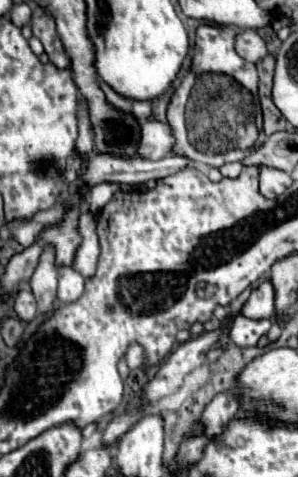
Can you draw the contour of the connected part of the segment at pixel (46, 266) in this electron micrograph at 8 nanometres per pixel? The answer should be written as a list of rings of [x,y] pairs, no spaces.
[[[46,245],[42,255],[40,255],[40,261],[38,261],[38,267],[30,279],[30,287],[32,287],[32,293],[38,301],[38,309],[42,313],[50,311],[52,309],[52,303],[56,299],[56,253],[52,249],[52,245]]]

